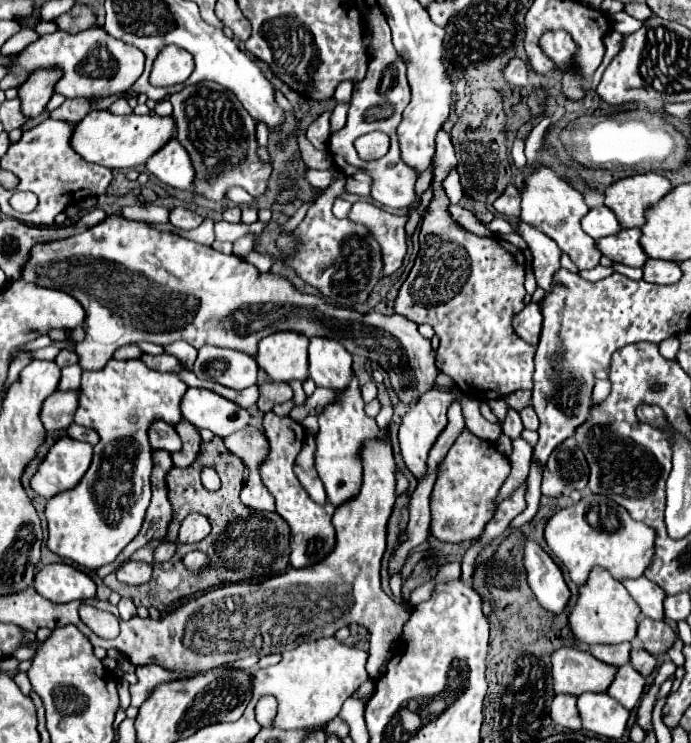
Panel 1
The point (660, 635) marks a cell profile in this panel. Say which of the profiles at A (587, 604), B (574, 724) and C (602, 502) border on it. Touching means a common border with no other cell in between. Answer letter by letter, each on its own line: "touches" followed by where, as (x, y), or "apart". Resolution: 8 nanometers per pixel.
A: touches (636, 625)
B: apart
C: apart

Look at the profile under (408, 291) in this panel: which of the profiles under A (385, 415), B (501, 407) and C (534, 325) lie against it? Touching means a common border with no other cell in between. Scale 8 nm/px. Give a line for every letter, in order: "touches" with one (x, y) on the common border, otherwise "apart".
A: apart
B: touches (495, 399)
C: touches (516, 332)

